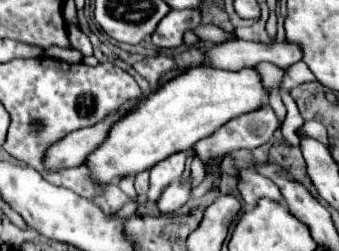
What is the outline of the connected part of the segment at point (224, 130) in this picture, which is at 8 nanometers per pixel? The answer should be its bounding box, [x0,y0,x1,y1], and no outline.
[195,105,279,163]

